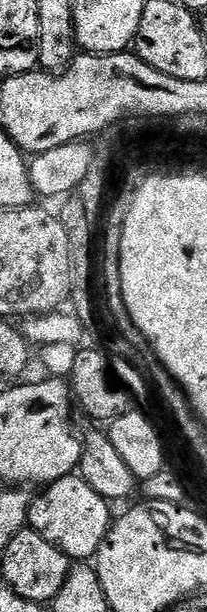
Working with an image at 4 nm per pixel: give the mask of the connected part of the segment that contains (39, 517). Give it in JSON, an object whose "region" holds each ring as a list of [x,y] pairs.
{"region":[[[79,474],[58,478],[41,492],[44,493],[40,497],[37,495],[32,501],[28,511],[27,527],[34,529],[38,534],[42,534],[42,538],[46,538],[46,542],[50,542],[58,550],[62,550],[68,555],[69,561],[91,561],[97,550],[102,546],[109,528],[112,527],[114,512],[108,509],[111,508],[109,501],[104,500],[102,494],[98,494],[98,490],[91,488]]]}

